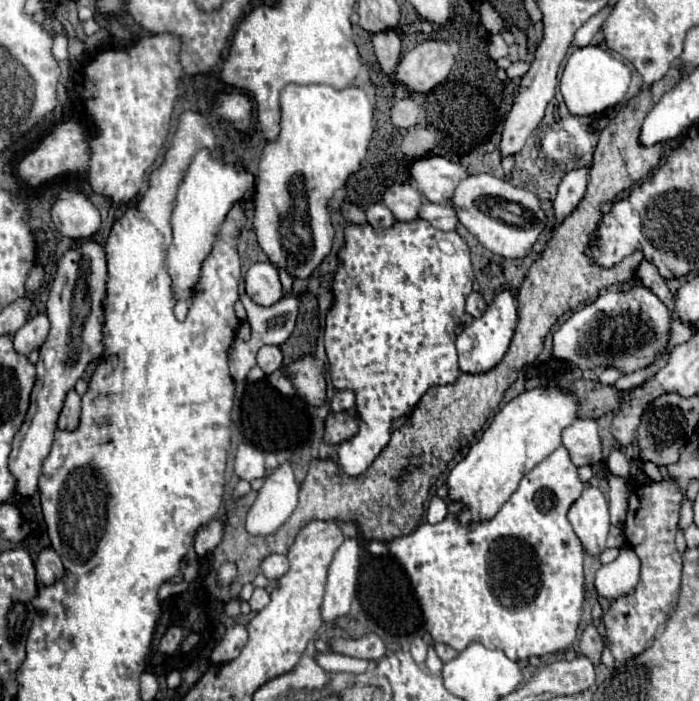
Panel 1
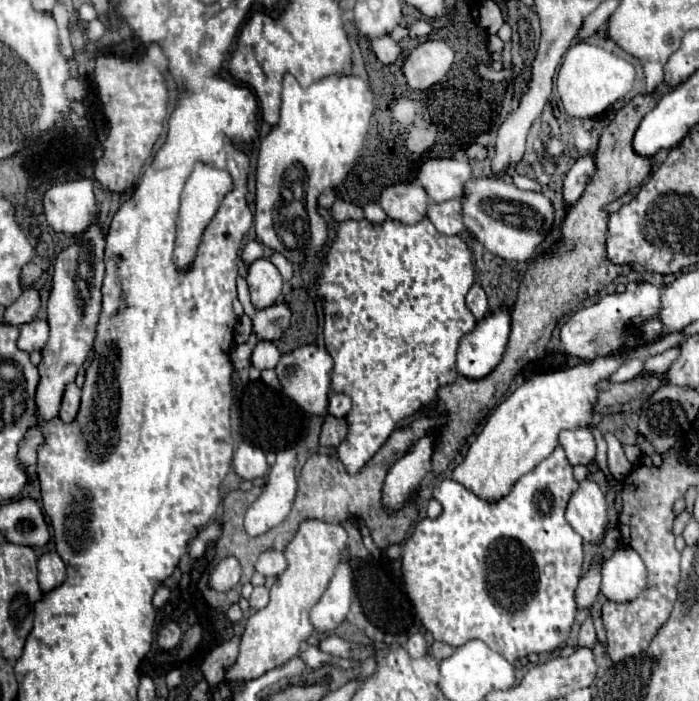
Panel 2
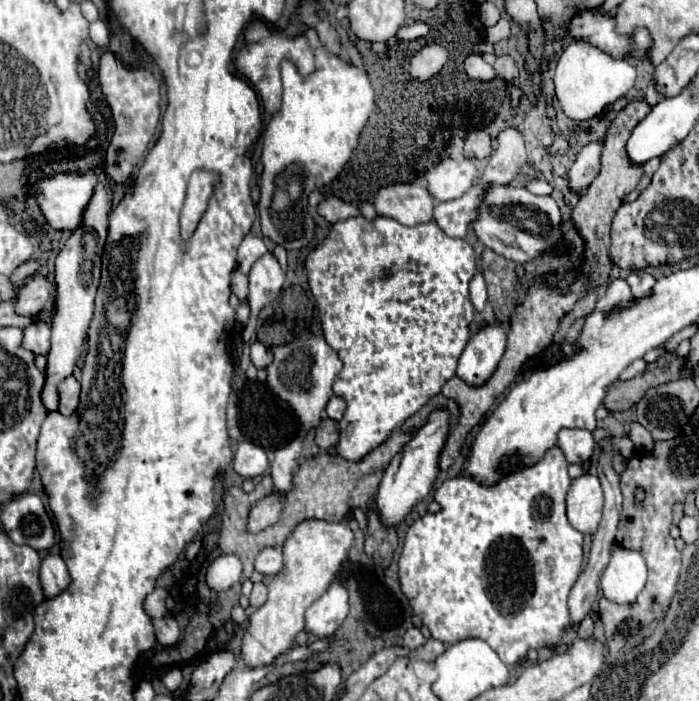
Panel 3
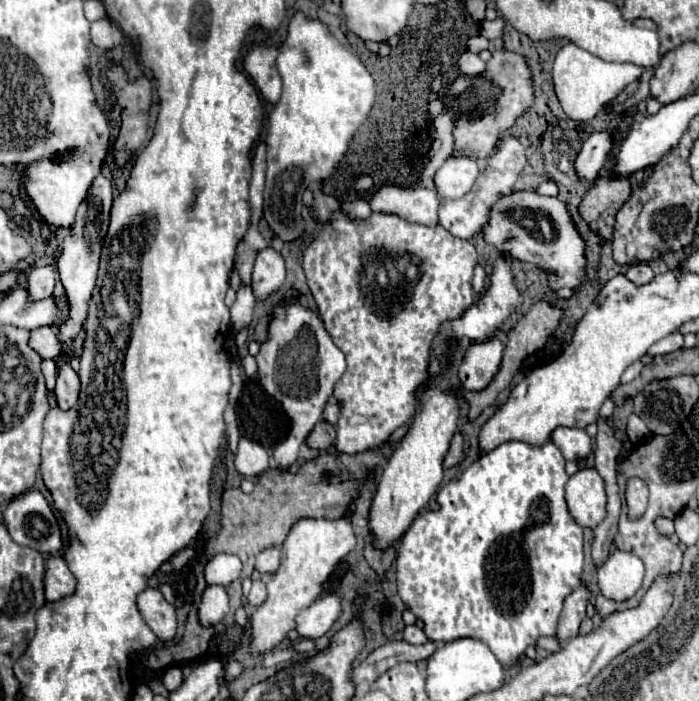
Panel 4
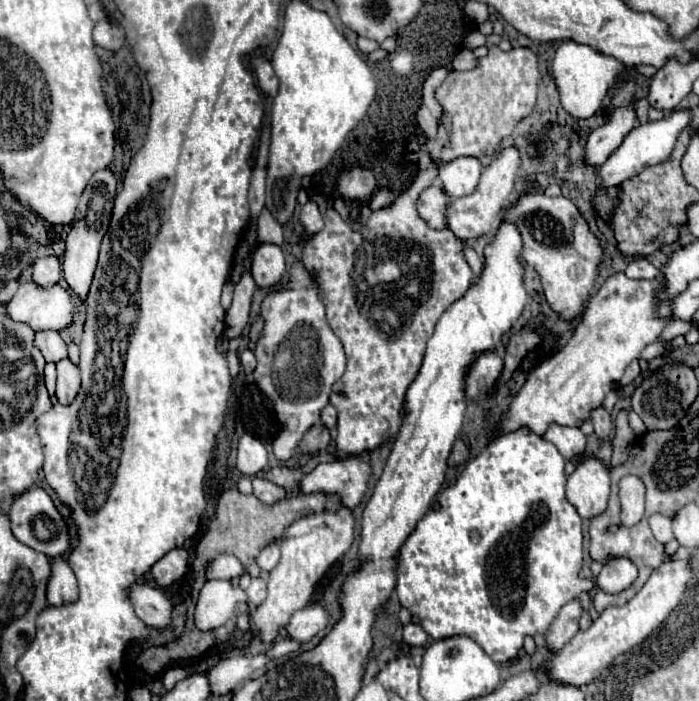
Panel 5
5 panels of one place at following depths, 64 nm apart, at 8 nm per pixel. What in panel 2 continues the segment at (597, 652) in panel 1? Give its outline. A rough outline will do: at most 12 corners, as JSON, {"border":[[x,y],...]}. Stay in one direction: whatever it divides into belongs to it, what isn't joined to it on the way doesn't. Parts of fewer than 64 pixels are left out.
{"border":[[588,618],[578,634],[584,648],[596,646],[596,632],[592,618]]}

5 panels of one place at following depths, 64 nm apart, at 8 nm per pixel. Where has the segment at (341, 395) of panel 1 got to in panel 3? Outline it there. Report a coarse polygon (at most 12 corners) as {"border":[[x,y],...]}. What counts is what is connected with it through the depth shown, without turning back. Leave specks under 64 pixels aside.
{"border":[[332,396],[326,414],[340,420],[346,410],[346,402],[340,396]]}

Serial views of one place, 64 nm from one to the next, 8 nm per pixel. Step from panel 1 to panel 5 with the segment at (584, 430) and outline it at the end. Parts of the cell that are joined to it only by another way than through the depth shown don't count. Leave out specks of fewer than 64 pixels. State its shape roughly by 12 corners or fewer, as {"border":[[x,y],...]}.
{"border":[[552,424],[544,440],[566,460],[586,452],[580,428]]}

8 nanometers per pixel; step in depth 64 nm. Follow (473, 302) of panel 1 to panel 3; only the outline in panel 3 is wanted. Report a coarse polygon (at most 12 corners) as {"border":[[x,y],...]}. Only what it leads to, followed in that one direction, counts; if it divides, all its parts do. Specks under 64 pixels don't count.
{"border":[[480,272],[470,282],[470,302],[482,312],[486,284]]}

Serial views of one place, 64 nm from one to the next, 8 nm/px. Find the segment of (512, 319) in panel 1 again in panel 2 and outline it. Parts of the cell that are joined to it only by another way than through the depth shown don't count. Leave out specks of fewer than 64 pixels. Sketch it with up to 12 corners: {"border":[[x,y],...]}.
{"border":[[502,304],[458,344],[458,374],[484,378],[502,360],[510,306]]}

